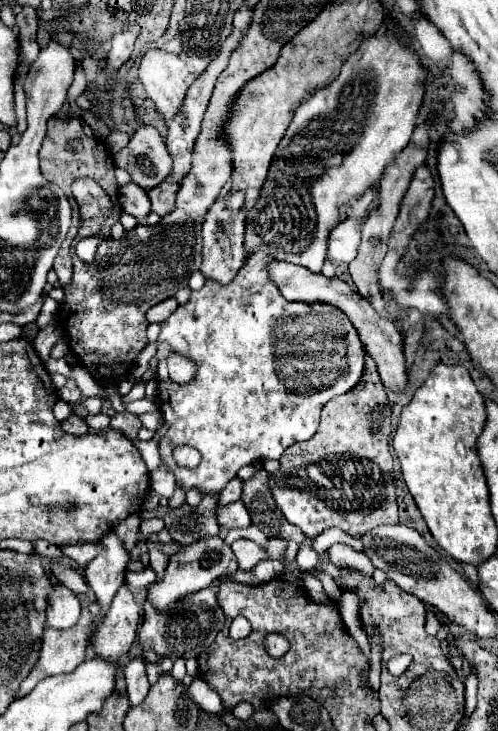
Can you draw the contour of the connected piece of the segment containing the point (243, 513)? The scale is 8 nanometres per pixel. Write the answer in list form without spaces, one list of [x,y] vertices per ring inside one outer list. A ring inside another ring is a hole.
[[[240,500],[232,502],[232,504],[226,504],[226,506],[218,506],[216,508],[216,518],[218,518],[218,524],[228,528],[228,530],[230,528],[248,528],[252,524],[246,506]]]

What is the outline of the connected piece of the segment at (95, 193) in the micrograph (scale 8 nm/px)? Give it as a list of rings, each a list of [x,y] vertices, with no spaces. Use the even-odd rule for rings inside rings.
[[[90,178],[76,180],[72,184],[72,192],[80,206],[80,216],[82,216],[82,224],[80,224],[80,230],[78,230],[75,240],[94,236],[98,232],[98,228],[102,226],[102,222],[110,216],[110,210],[112,210],[110,198]]]

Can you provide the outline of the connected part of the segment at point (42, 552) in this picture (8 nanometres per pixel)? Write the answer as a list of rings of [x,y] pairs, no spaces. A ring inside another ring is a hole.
[[[38,540],[34,542],[34,552],[38,556],[44,556],[44,558],[50,558],[50,560],[56,560],[56,558],[64,558],[62,550],[50,542],[44,542],[44,540]]]

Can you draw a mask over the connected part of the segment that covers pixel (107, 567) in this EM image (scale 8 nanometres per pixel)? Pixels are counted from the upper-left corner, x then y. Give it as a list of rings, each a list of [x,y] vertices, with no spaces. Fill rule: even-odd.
[[[110,532],[102,540],[104,550],[86,566],[86,584],[94,592],[98,606],[102,608],[102,614],[94,618],[94,626],[104,618],[104,614],[110,608],[110,602],[114,594],[118,592],[118,586],[124,584],[126,566],[130,562],[130,552],[124,548],[122,540]]]

